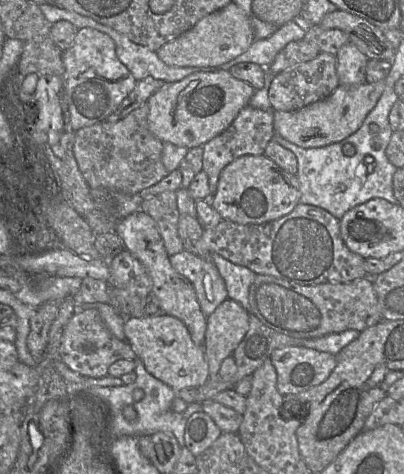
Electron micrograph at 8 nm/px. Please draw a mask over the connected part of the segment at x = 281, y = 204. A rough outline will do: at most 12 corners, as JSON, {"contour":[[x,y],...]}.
{"contour":[[263,155],[220,173],[222,219],[261,224],[300,203],[300,185]]}

